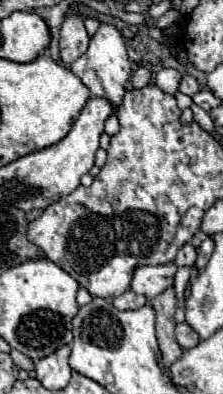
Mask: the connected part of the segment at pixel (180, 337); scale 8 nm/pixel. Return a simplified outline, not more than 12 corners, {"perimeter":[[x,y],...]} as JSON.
{"perimeter":[[177,324],[175,336],[181,348],[199,344],[199,334],[187,324]]}

